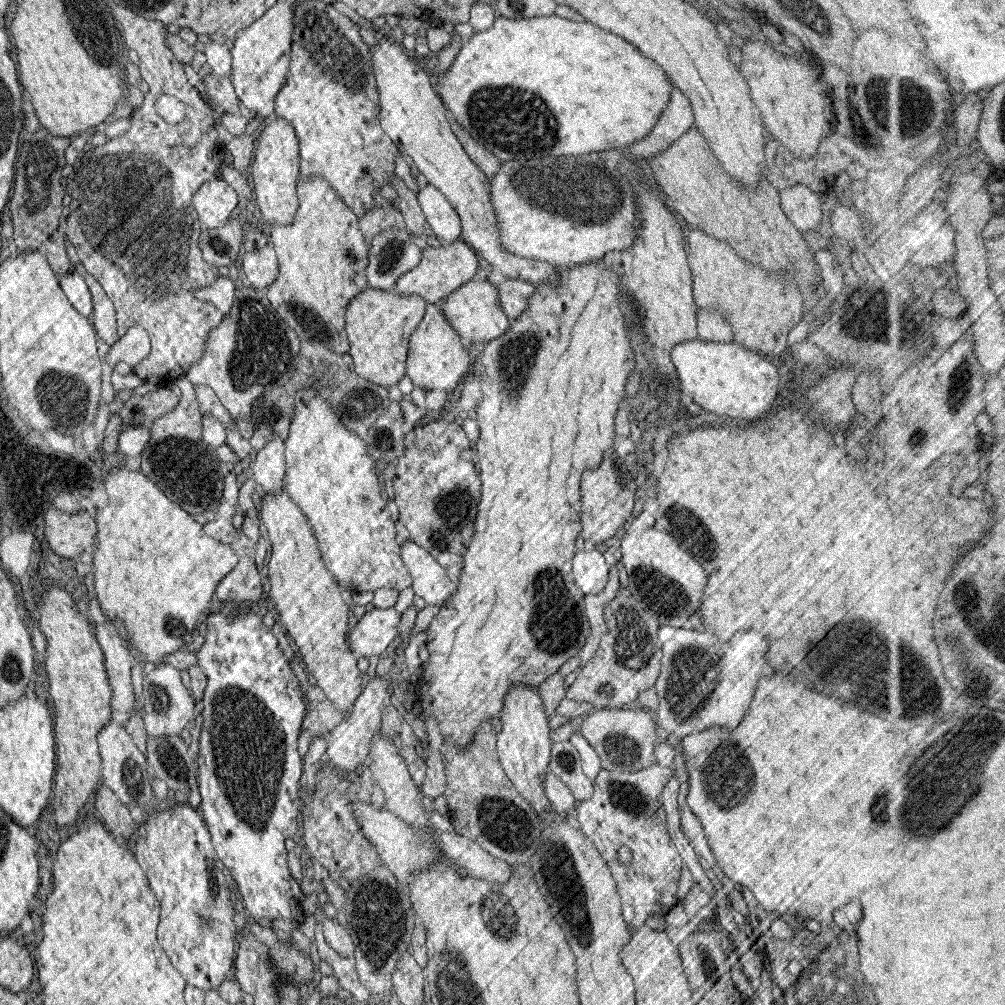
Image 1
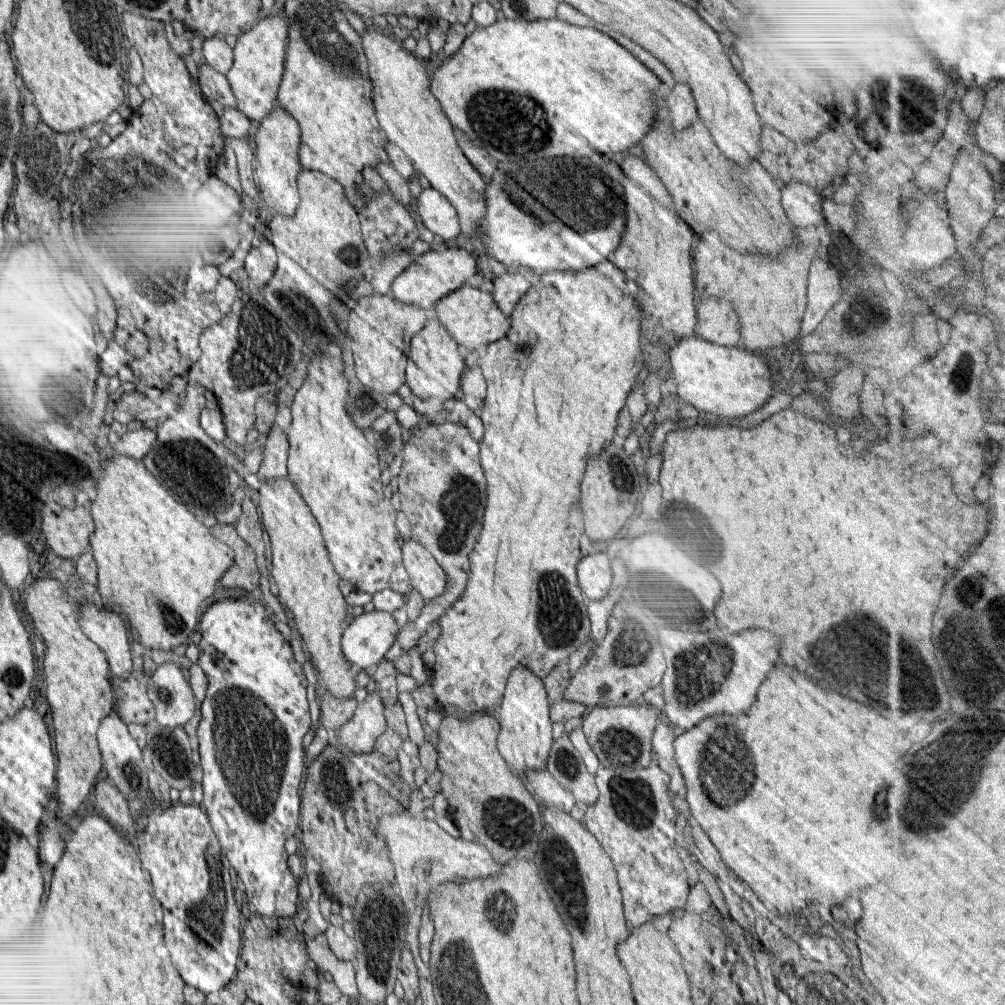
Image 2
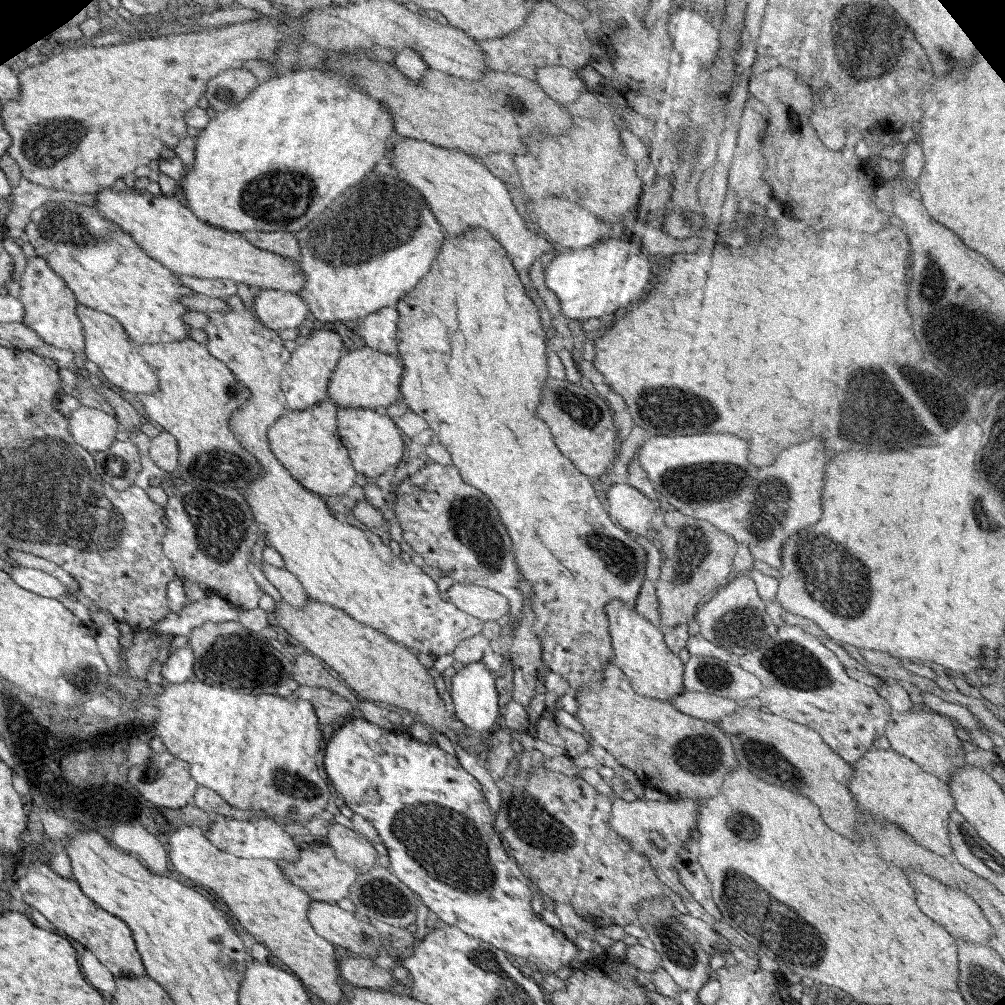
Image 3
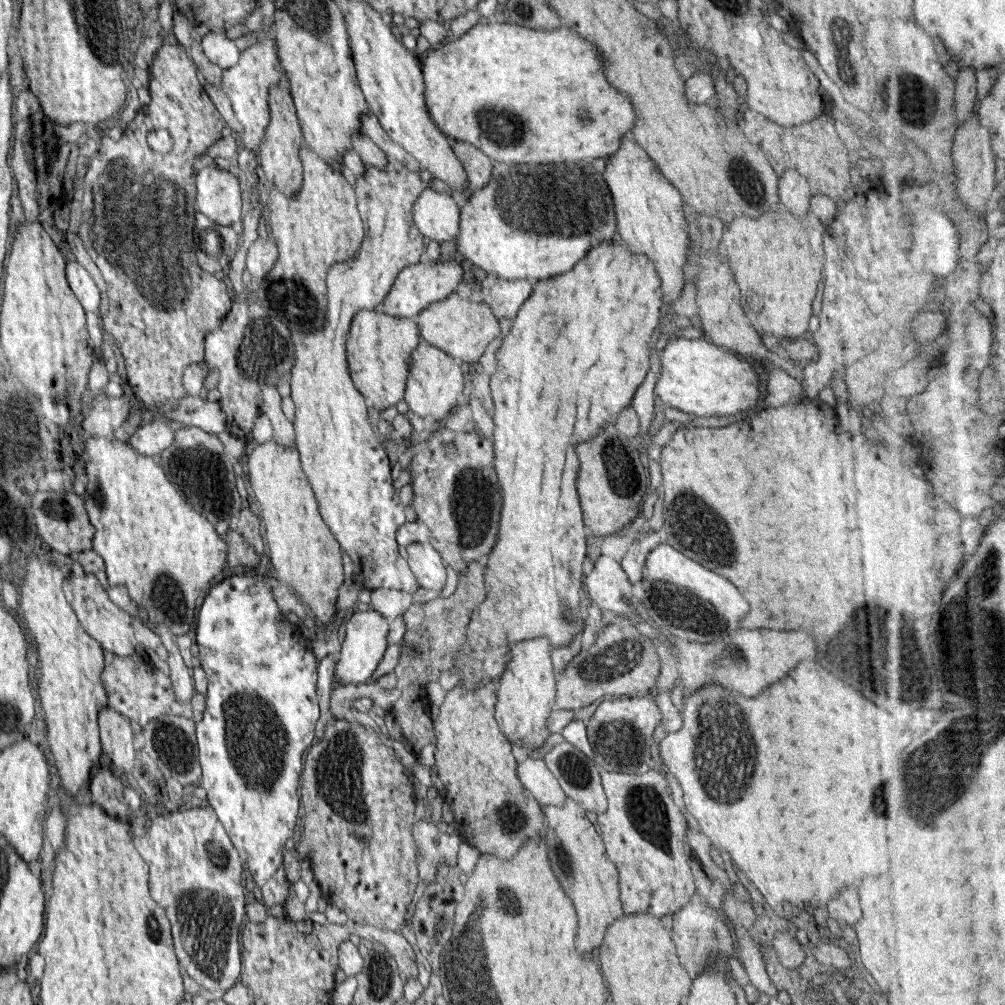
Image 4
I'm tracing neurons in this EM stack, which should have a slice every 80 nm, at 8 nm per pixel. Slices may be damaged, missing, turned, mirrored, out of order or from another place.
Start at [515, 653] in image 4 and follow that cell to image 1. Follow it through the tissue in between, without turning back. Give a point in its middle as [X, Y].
[524, 748]

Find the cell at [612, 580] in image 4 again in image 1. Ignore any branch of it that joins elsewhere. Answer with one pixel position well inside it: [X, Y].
[590, 569]

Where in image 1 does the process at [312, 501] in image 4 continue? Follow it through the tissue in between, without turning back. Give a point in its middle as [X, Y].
[305, 597]

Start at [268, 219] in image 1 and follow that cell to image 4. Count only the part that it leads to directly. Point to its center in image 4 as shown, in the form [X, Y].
[281, 145]

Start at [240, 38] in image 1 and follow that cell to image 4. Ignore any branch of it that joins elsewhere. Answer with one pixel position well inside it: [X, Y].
[247, 84]

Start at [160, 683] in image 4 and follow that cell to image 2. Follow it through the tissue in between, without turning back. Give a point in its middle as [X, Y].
[131, 697]

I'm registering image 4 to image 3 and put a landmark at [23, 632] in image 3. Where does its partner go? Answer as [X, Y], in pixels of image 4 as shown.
[40, 321]

